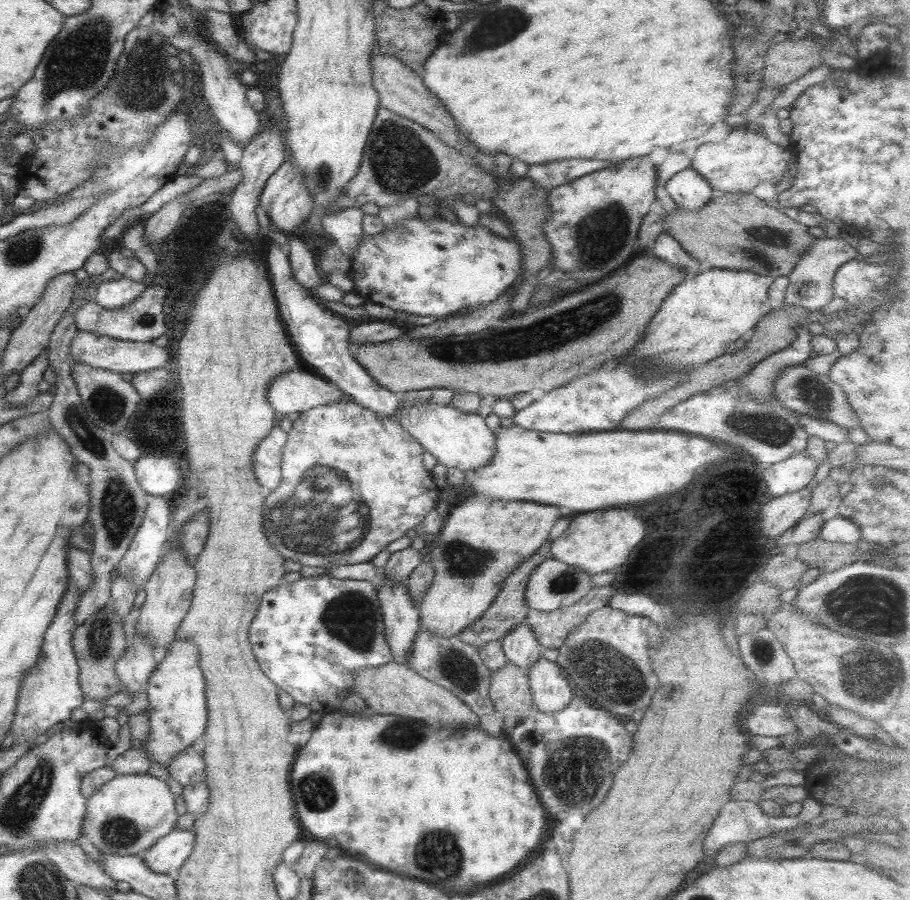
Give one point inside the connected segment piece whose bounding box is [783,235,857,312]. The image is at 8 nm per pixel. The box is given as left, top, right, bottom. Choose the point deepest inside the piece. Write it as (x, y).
(809, 283)

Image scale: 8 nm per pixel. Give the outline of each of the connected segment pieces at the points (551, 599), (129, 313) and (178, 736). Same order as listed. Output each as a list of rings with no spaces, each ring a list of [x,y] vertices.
[[[551,558],[543,559],[527,577],[524,590],[525,606],[539,612],[551,612],[562,606],[577,602],[591,587],[589,579],[581,569],[567,566]]]
[[[151,283],[135,299],[135,302],[131,302],[131,305],[124,306],[119,310],[103,310],[97,303],[93,303],[93,300],[81,305],[74,312],[74,323],[79,331],[107,335],[109,338],[122,341],[149,342],[165,332],[163,298],[165,298],[163,287]]]
[[[174,640],[161,663],[157,664],[146,682],[149,732],[146,737],[148,760],[166,767],[179,752],[191,747],[204,733],[206,704],[204,680],[197,664],[196,650],[188,640]]]

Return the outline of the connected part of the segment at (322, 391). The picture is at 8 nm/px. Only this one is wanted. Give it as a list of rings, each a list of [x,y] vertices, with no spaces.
[[[297,368],[280,374],[266,392],[266,402],[275,412],[283,415],[305,412],[314,406],[331,404],[345,398],[336,384],[300,372]]]

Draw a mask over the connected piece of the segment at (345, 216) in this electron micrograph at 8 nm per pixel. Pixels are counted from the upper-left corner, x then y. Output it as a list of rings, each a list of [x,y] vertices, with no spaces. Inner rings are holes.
[[[343,208],[324,213],[320,220],[325,235],[330,241],[335,242],[337,249],[347,259],[350,259],[351,253],[357,249],[357,245],[363,239],[361,218],[360,208]]]

